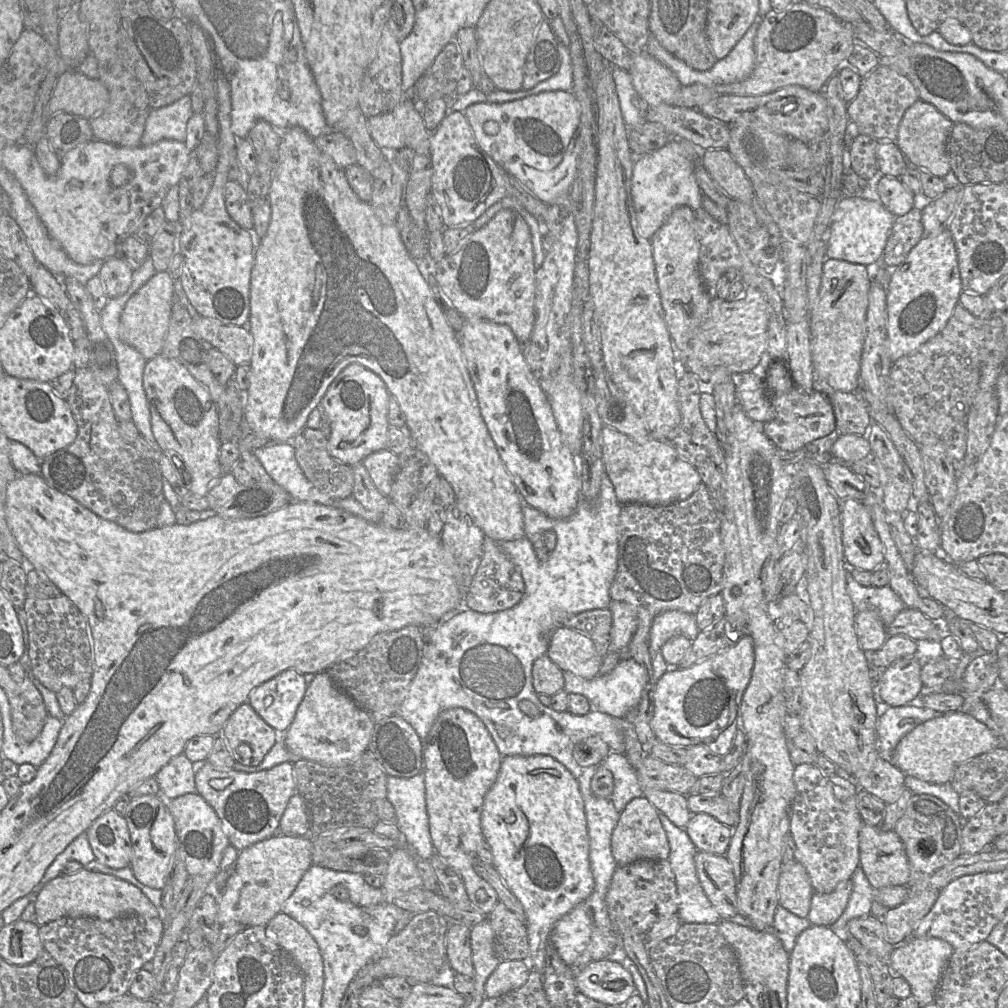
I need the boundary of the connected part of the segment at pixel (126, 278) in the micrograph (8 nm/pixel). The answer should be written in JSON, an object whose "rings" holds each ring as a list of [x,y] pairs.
{"rings":[[[117,257],[104,261],[98,277],[100,278],[105,294],[109,299],[123,295],[129,288],[133,270],[127,263]]]}

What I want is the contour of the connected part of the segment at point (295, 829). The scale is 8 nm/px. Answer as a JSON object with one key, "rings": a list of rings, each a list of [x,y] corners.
{"rings":[[[297,792],[290,798],[281,817],[280,834],[287,836],[308,836],[310,815],[305,800]]]}

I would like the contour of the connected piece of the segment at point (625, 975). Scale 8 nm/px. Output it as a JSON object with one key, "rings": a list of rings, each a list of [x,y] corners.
{"rings":[[[592,961],[576,973],[577,991],[605,1006],[623,1006],[636,993],[632,975],[620,963]]]}

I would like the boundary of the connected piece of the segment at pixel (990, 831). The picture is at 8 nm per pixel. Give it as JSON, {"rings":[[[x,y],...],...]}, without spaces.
{"rings":[[[986,803],[985,807],[962,827],[961,855],[979,853],[990,847],[999,836],[997,827],[1003,819],[1004,814],[999,803]]]}

